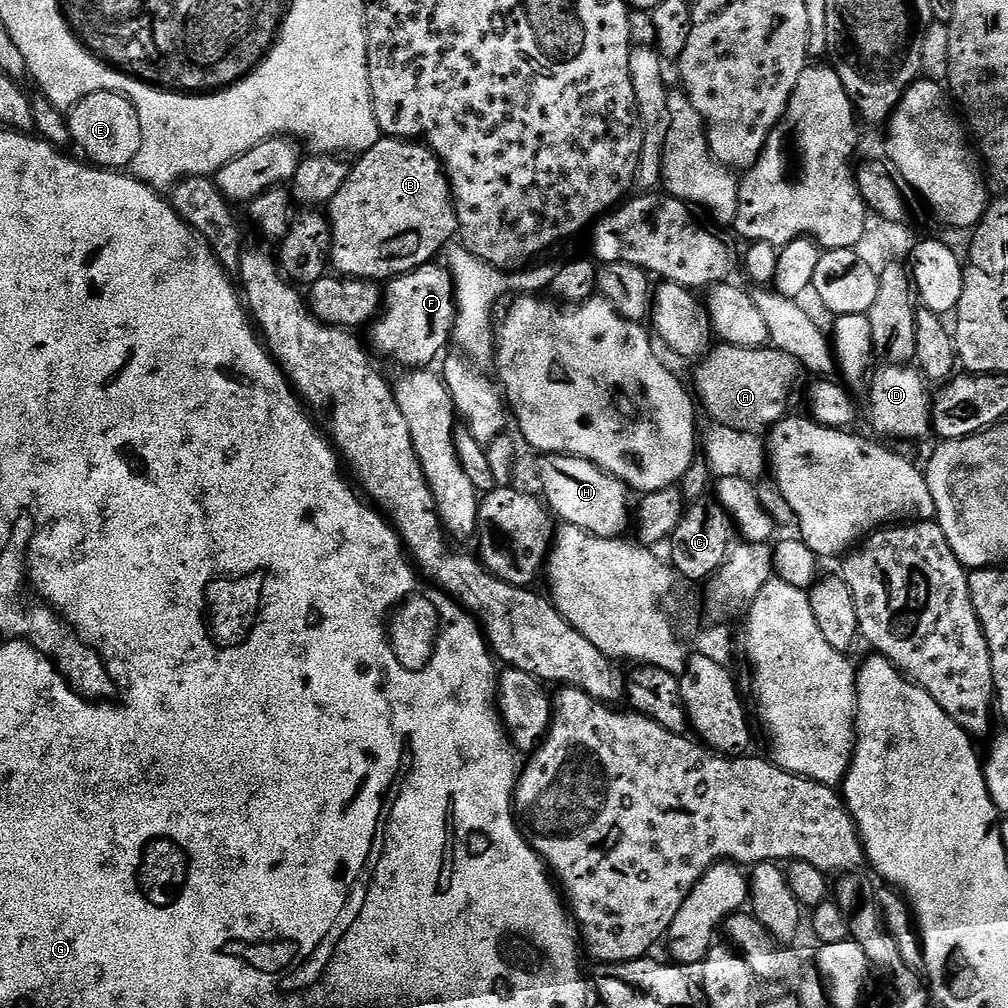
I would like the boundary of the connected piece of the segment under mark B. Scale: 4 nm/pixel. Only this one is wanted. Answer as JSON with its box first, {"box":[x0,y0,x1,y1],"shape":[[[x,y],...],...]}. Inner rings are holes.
{"box":[326,138,456,282],"shape":[[[381,138],[348,169],[342,190],[326,205],[326,215],[332,223],[332,255],[330,264],[339,275],[359,280],[387,282],[393,276],[433,263],[436,256],[453,243],[456,231],[456,211],[452,205],[452,188],[444,176],[440,160],[423,143],[399,138]]]}

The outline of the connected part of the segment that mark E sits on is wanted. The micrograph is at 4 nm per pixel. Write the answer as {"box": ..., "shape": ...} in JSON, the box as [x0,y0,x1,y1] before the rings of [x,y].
{"box":[67,91,142,170],"shape":[[[98,91],[82,98],[75,107],[69,109],[67,115],[69,132],[72,142],[82,148],[82,153],[95,167],[111,168],[113,170],[127,169],[141,149],[142,130],[138,120],[137,108],[131,99],[120,92]]]}

